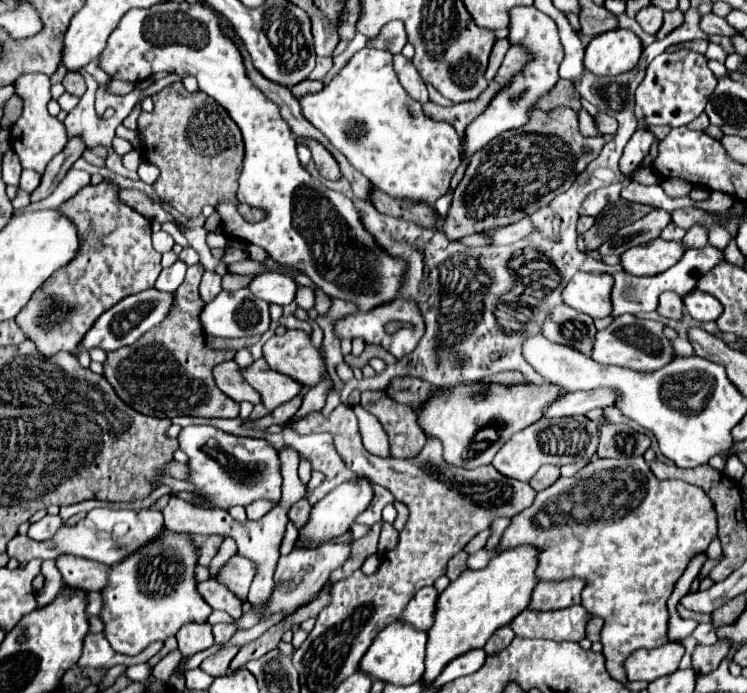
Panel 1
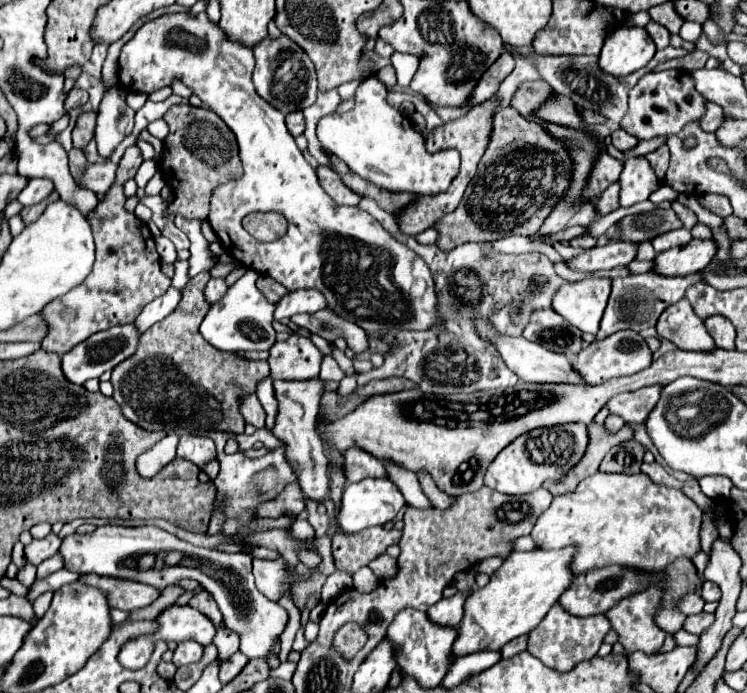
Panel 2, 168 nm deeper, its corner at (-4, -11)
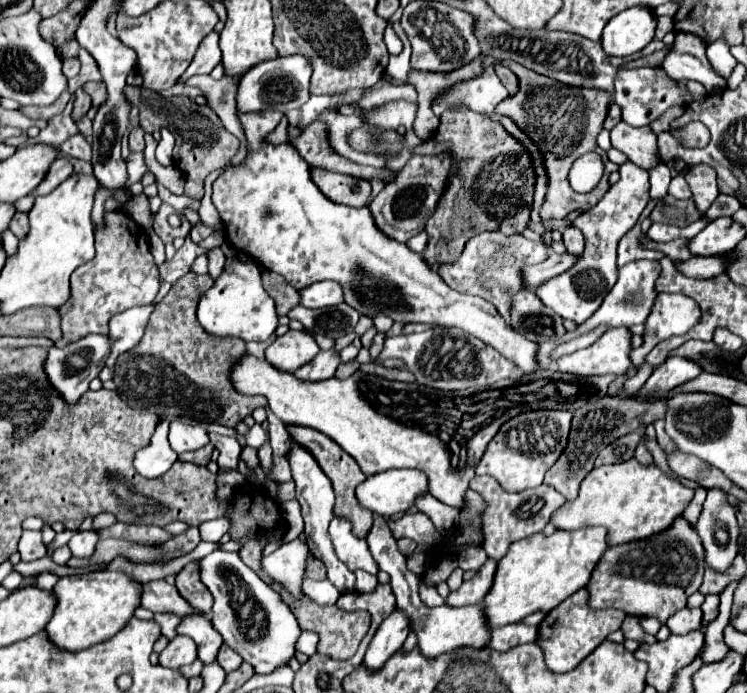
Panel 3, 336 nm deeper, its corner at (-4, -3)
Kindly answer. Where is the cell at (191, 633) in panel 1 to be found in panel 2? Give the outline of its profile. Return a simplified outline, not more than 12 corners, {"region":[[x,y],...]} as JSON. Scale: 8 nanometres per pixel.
{"region":[[195,641],[179,643],[173,651],[173,665],[191,665],[203,657]]}

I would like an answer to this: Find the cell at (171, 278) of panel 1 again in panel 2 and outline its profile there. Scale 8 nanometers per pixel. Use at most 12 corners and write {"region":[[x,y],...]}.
{"region":[[169,287],[133,321],[139,335],[177,307],[181,291]]}

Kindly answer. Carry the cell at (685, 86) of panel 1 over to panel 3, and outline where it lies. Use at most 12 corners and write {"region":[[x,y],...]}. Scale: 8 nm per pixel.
{"region":[[659,67],[617,73],[613,99],[643,127],[683,105],[685,83]]}

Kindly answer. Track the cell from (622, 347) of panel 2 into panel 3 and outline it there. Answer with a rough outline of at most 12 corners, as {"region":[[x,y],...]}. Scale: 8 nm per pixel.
{"region":[[625,327],[563,355],[561,373],[621,375],[631,365]]}

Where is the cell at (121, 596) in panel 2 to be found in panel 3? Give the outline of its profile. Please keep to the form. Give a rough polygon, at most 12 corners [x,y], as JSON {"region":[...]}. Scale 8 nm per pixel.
{"region":[[165,579],[141,585],[141,607],[177,617],[195,613]]}

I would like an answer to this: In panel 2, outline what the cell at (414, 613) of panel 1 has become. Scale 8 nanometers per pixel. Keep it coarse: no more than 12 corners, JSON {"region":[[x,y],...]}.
{"region":[[457,591],[427,611],[433,623],[455,627],[469,591]]}

